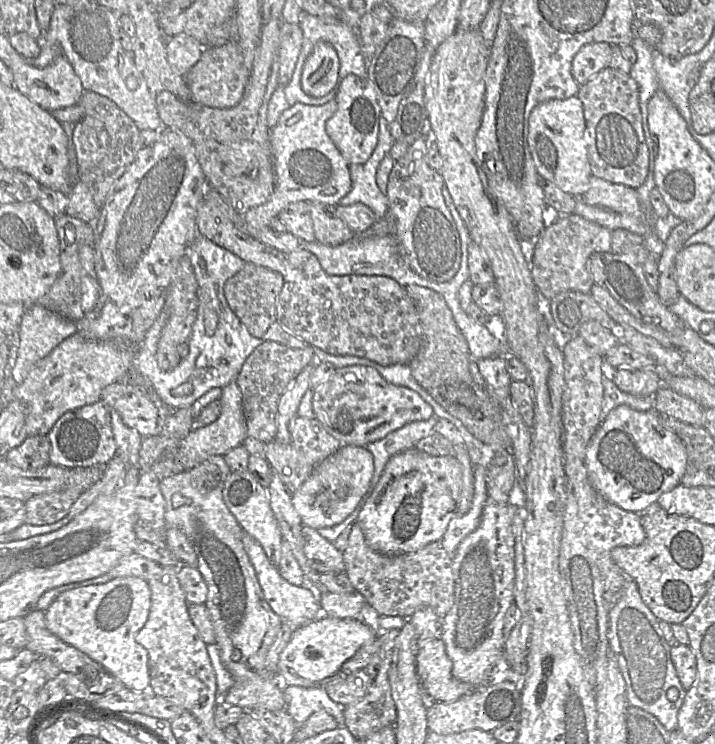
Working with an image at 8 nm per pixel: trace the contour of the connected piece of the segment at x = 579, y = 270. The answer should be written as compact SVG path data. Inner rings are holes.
M571 214L560 216L558 220L549 222L536 241L532 260L530 262L532 279L538 291L549 301L554 296L565 291L578 291L589 294L594 282L587 270L588 258L596 252L611 250L611 231L582 216Z

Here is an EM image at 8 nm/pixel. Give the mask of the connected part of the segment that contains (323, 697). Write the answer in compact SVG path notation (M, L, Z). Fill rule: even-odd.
M285 685L283 694L286 709L296 724L301 725L316 711L325 710L338 722L338 727L345 726L345 706L333 701L325 688L306 688L295 685Z

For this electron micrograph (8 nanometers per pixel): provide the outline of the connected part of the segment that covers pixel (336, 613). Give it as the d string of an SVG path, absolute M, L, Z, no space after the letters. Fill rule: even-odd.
M323 590L319 596L319 604L324 615L336 618L356 618L362 607L367 603L359 593L336 593Z

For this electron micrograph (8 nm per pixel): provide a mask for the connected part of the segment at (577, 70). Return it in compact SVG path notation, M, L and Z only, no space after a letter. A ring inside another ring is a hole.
M605 42L583 46L572 61L572 76L579 86L608 67L613 46Z

